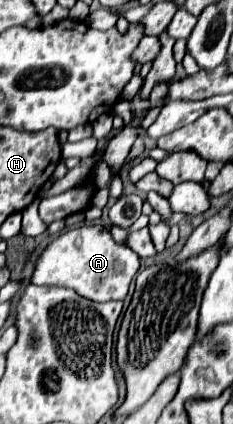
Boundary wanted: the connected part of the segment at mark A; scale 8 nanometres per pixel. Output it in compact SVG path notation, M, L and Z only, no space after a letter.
M85 225L71 229L53 239L37 259L31 275L33 285L65 285L75 289L81 297L91 301L123 301L131 279L139 271L139 257L129 249L113 241L111 233L99 225Z

